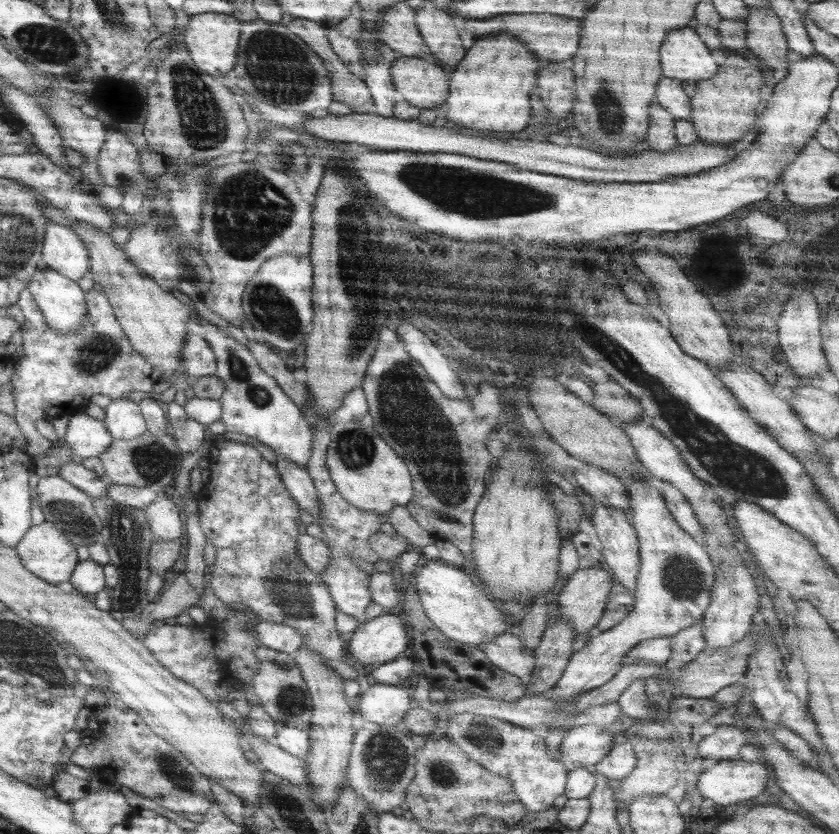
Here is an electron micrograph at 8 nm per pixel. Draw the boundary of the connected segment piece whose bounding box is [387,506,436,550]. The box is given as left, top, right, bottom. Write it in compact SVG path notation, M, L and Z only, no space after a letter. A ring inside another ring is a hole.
M396 506L388 513L388 521L396 530L398 536L403 537L409 543L411 549L421 549L428 545L434 545L435 539L422 528L410 511L404 506Z

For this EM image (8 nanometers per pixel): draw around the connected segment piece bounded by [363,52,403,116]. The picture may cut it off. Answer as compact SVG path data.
M386 52L380 55L374 64L365 67L365 79L370 96L373 98L374 114L392 116L396 102L401 101L403 96L394 86L390 67L398 59L396 52Z

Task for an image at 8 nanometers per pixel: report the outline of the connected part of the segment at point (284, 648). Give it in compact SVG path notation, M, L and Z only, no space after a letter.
M262 620L255 626L255 636L262 646L289 656L293 656L303 642L295 628Z

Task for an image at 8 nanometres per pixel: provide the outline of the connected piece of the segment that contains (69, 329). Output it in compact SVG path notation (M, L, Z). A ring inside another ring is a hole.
M52 269L40 270L32 275L27 289L43 314L45 323L59 335L71 335L83 323L87 313L85 294L76 281Z

